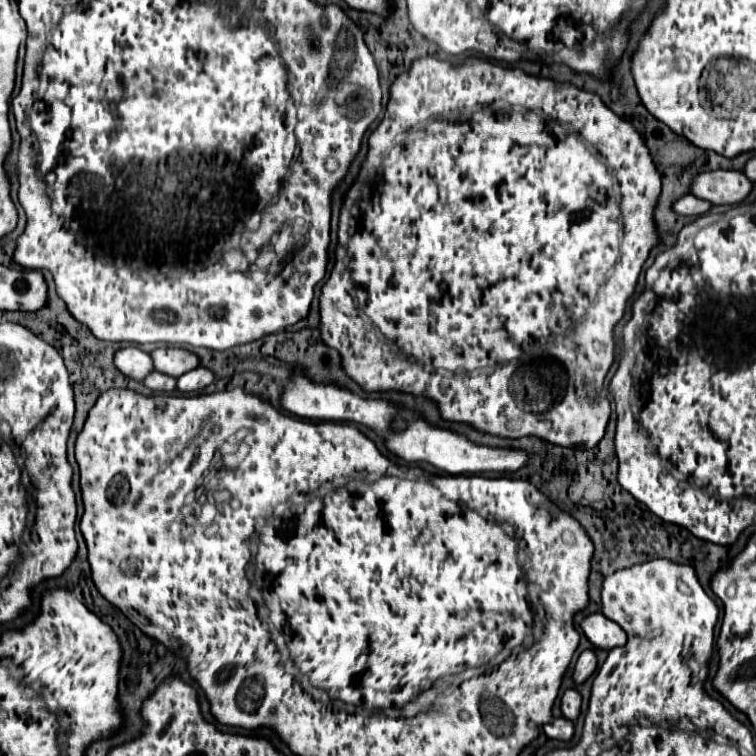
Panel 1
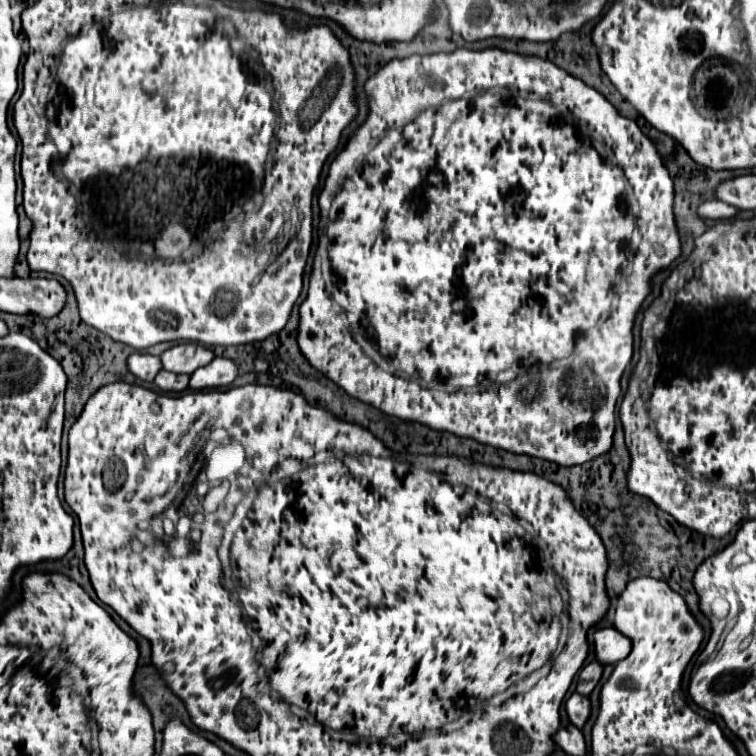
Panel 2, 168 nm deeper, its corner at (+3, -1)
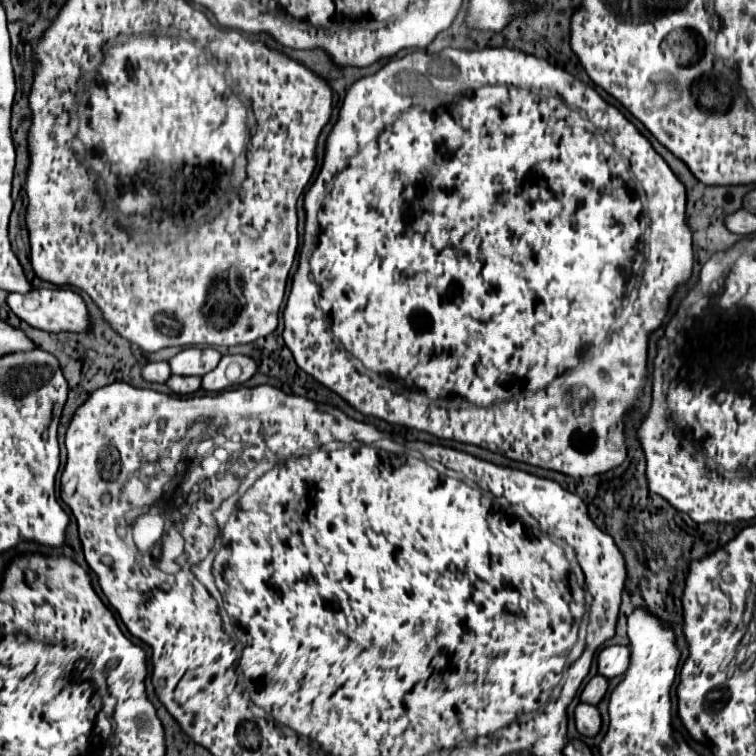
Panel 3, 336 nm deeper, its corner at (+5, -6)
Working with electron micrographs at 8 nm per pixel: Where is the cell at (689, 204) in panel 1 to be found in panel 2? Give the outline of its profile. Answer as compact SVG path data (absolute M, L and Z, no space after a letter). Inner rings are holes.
M709 199L705 203L701 203L701 207L697 207L697 213L703 217L703 219L713 219L713 221L719 221L719 219L729 219L737 213L735 207L731 205L725 205L723 201L717 201L717 199Z

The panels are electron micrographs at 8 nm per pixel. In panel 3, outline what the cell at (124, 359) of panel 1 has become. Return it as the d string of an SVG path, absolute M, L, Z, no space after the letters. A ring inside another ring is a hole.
M149 362L143 366L143 378L147 382L165 382L171 376L169 362Z

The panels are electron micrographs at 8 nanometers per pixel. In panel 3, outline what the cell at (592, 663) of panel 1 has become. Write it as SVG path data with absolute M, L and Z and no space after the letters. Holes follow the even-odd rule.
M593 676L591 680L589 680L589 684L585 686L585 690L581 692L581 702L587 702L587 704L593 704L593 706L597 706L601 700L603 700L603 696L607 694L607 680L603 678L603 676Z

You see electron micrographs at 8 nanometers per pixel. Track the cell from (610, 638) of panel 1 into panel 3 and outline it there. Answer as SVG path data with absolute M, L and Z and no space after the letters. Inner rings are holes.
M607 646L597 658L599 674L605 678L621 676L629 666L629 648L627 646Z

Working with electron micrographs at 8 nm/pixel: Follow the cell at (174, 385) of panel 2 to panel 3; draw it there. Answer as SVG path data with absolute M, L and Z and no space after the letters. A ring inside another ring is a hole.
M171 376L167 380L167 386L175 392L175 394L193 394L201 388L201 378L199 376Z

